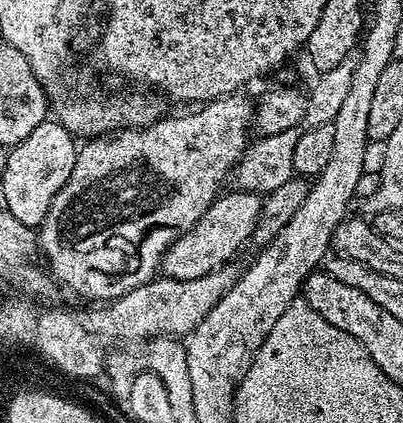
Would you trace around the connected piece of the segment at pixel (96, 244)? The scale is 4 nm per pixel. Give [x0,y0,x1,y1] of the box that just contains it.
[37,92,256,304]

